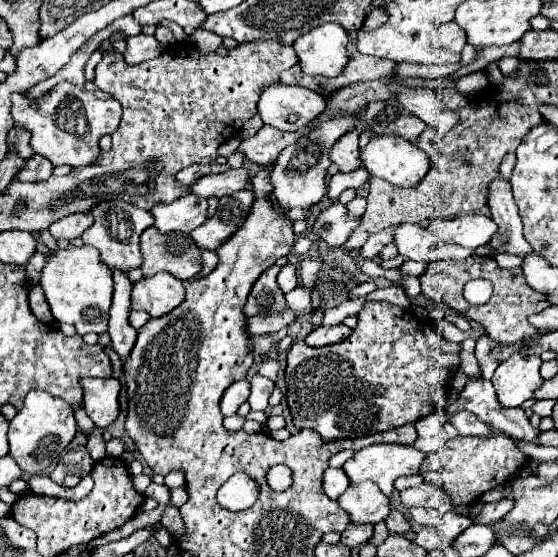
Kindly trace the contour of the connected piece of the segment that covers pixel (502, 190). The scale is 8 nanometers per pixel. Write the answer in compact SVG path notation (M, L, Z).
M501 173L497 175L497 179L493 179L493 183L489 183L487 205L491 211L491 219L501 227L497 237L491 239L491 245L499 247L505 253L513 253L513 255L531 251L531 245L525 241L525 237L521 233L523 225L521 225L521 219L517 213L517 205L513 201L511 187L501 177Z

